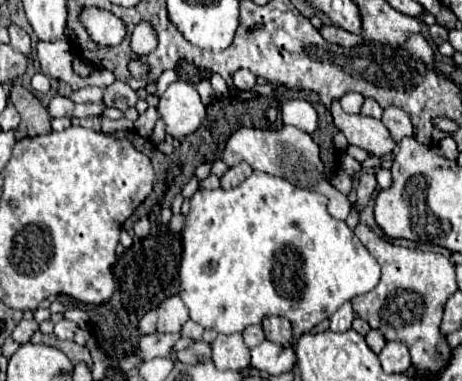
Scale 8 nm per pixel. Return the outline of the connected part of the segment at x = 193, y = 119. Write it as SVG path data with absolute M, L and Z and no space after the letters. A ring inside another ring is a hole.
M176 80L160 96L160 118L166 124L166 134L182 138L198 130L206 118L206 106L202 104L196 88L184 80Z

